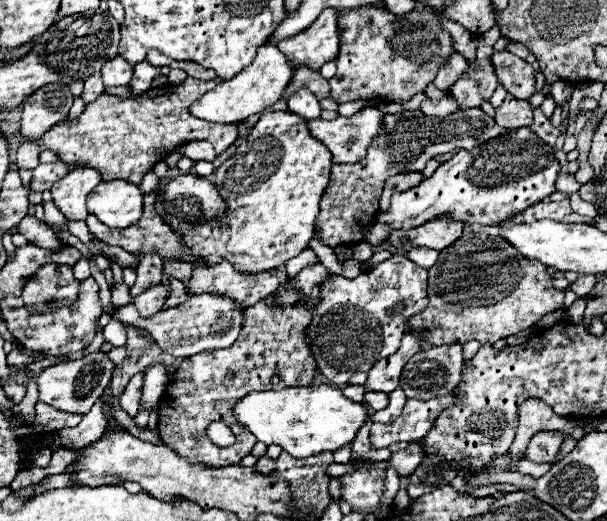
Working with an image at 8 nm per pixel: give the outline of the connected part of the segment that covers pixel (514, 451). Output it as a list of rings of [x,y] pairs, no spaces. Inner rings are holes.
[[[531,398],[525,400],[521,404],[519,410],[519,428],[517,428],[517,436],[511,444],[511,458],[513,460],[521,460],[525,458],[527,452],[527,444],[531,440],[531,436],[535,436],[535,432],[543,432],[543,430],[553,430],[553,432],[561,432],[565,438],[571,436],[575,440],[581,440],[585,436],[583,426],[575,420],[567,420],[563,416],[557,416],[543,400]]]

